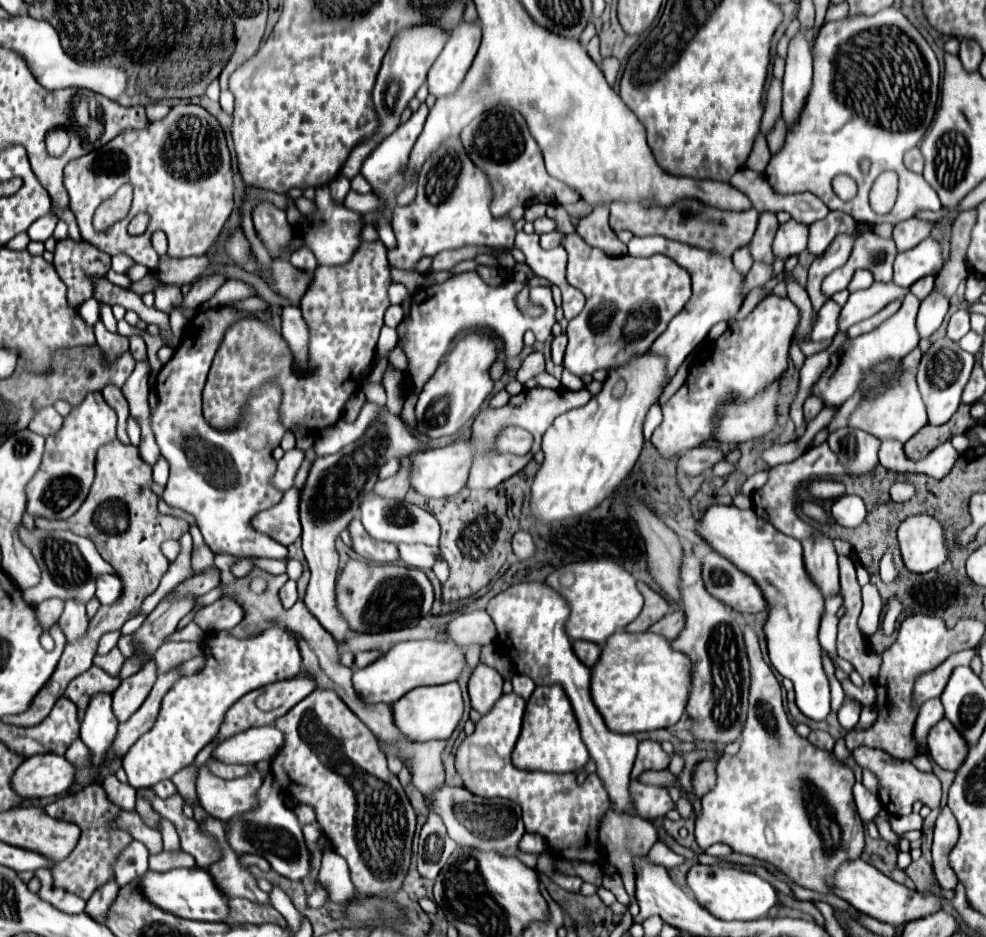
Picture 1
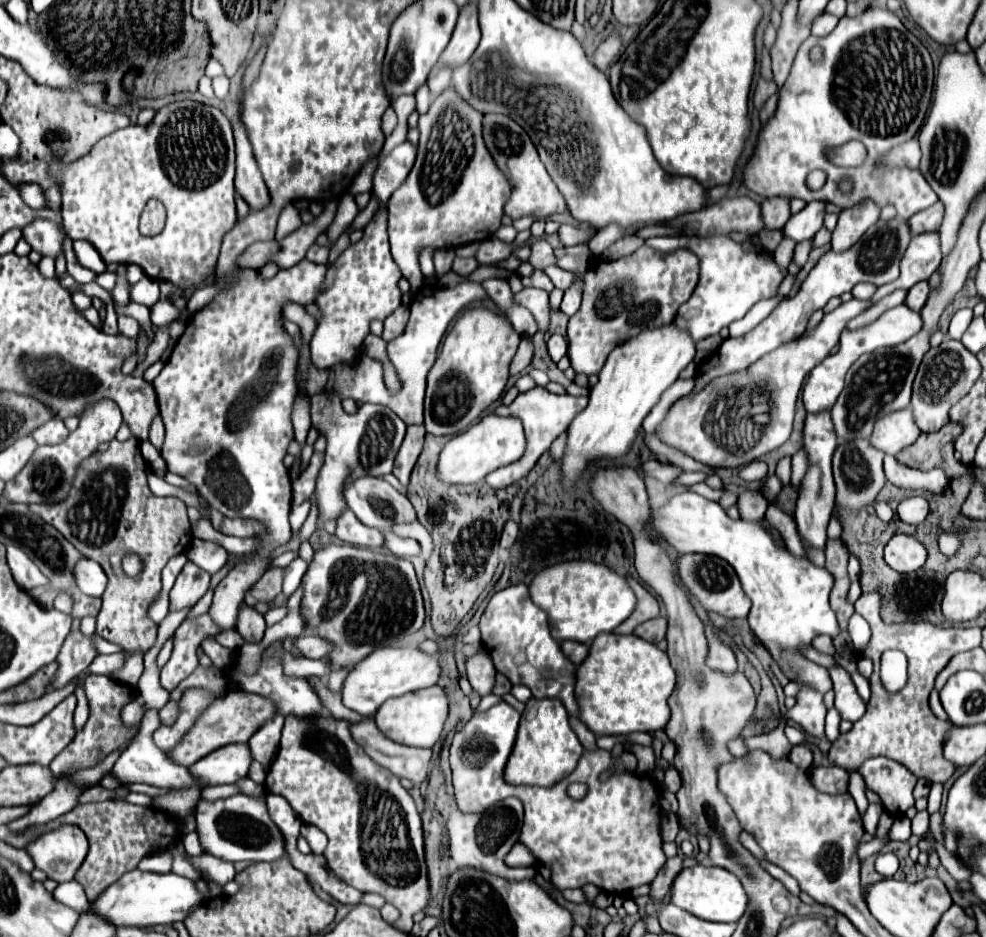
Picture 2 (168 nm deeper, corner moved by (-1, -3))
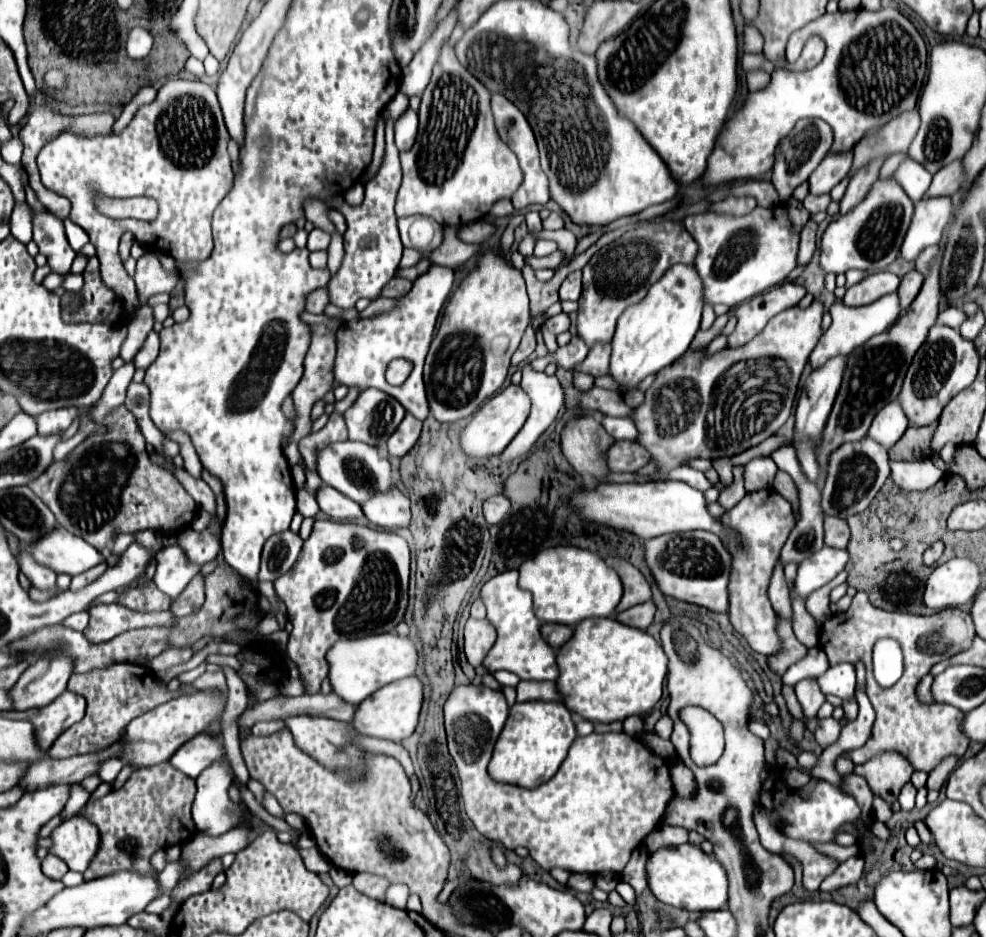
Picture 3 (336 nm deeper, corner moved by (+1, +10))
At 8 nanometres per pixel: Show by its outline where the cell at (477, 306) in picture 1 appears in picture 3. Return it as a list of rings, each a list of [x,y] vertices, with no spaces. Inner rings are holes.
[[[433,264],[433,266],[429,266],[429,270],[425,274],[421,274],[413,282],[413,288],[403,298],[397,298],[395,308],[391,308],[389,312],[381,312],[381,314],[377,314],[373,318],[347,322],[345,326],[341,326],[339,332],[337,332],[335,380],[339,380],[345,386],[359,386],[361,390],[365,390],[369,386],[379,388],[379,390],[387,392],[389,396],[397,398],[403,404],[403,408],[407,412],[411,412],[415,418],[425,420],[429,416],[429,402],[427,402],[425,386],[423,386],[423,362],[425,362],[425,356],[427,356],[427,350],[429,350],[429,344],[431,344],[431,338],[433,338],[437,316],[439,316],[439,312],[441,312],[441,308],[443,308],[443,304],[445,304],[445,300],[447,300],[447,296],[451,292],[451,286],[453,286],[453,270]],[[393,358],[405,358],[405,360],[409,360],[413,364],[413,370],[411,370],[409,378],[401,386],[391,386],[385,380],[385,370],[387,370],[387,366],[389,366],[389,362]]]

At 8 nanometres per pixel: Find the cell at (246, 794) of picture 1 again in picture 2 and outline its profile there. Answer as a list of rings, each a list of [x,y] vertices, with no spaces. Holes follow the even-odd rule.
[[[151,709],[145,713],[141,727],[137,731],[137,735],[133,737],[133,743],[121,753],[121,757],[115,761],[111,775],[115,775],[121,783],[147,783],[147,785],[157,785],[157,787],[169,787],[169,789],[189,789],[189,787],[197,787],[203,789],[203,785],[191,775],[189,767],[183,767],[179,763],[175,763],[169,755],[165,755],[165,751],[157,751],[157,747],[153,747],[151,743],[151,733],[159,727],[157,723],[157,711]]]

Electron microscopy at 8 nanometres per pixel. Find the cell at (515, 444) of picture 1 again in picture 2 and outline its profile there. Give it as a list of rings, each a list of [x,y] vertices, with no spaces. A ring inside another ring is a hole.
[[[485,415],[479,423],[469,427],[465,433],[455,435],[441,451],[435,475],[441,483],[447,485],[461,485],[461,483],[479,483],[487,473],[509,465],[523,457],[525,453],[525,433],[519,419],[513,417],[499,417],[499,415]]]

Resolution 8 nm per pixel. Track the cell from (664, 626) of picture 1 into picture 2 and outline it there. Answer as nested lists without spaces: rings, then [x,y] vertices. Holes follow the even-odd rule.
[[[657,617],[657,619],[649,619],[645,623],[641,623],[641,627],[637,627],[635,631],[641,639],[649,641],[649,643],[659,643],[665,639],[667,635],[667,619],[665,617]]]

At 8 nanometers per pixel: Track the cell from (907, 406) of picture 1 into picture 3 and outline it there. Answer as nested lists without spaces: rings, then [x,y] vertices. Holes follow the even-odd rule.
[[[889,402],[873,418],[873,424],[871,424],[867,436],[889,450],[903,436],[907,426],[909,426],[909,422],[907,422],[907,416],[903,414],[899,402]]]

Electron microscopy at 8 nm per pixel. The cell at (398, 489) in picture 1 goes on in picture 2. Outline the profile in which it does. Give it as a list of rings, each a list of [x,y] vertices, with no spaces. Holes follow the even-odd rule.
[[[409,425],[405,441],[401,445],[401,451],[397,453],[397,463],[393,467],[393,475],[401,481],[403,487],[409,485],[409,475],[417,463],[417,457],[423,449],[425,439],[425,427],[423,425]]]

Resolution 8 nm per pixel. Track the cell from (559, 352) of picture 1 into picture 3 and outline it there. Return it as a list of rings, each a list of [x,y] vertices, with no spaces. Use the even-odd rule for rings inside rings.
[[[561,312],[561,314],[557,314],[557,316],[547,320],[547,328],[553,334],[561,334],[561,332],[569,330],[569,326],[571,326],[571,320],[569,320],[569,314],[565,314],[565,312]]]

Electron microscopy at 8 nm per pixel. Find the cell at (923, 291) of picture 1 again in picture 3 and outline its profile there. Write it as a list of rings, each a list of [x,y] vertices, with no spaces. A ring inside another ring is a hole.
[[[917,270],[909,272],[909,274],[901,280],[901,286],[899,286],[897,294],[899,294],[899,302],[901,302],[901,308],[903,308],[903,310],[915,300],[915,296],[917,296],[919,290],[921,290],[921,284],[923,284],[923,276],[921,276]]]

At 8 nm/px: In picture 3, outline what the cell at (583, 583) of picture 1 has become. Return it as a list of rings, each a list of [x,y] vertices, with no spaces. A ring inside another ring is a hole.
[[[573,546],[547,548],[535,558],[525,560],[519,566],[519,588],[531,592],[533,612],[539,622],[557,622],[565,626],[575,626],[585,618],[611,616],[623,594],[619,576],[599,554]]]

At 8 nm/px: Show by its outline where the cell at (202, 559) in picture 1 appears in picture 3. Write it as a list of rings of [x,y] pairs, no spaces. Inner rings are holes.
[[[205,528],[203,532],[195,532],[195,530],[185,530],[179,534],[177,544],[187,552],[189,560],[197,562],[197,564],[205,564],[211,558],[217,556],[219,552],[219,540],[217,536],[211,532],[211,528]]]

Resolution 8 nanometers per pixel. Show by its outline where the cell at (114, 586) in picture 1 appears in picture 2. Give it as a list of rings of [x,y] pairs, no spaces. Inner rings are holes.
[[[81,559],[81,563],[77,563],[77,587],[81,587],[85,595],[103,597],[107,589],[107,575],[101,565],[91,559]]]

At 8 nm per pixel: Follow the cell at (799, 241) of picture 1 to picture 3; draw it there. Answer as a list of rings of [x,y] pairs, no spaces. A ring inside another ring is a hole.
[[[853,150],[845,152],[829,152],[821,166],[809,178],[811,194],[825,194],[831,192],[835,184],[839,184],[853,164]]]

